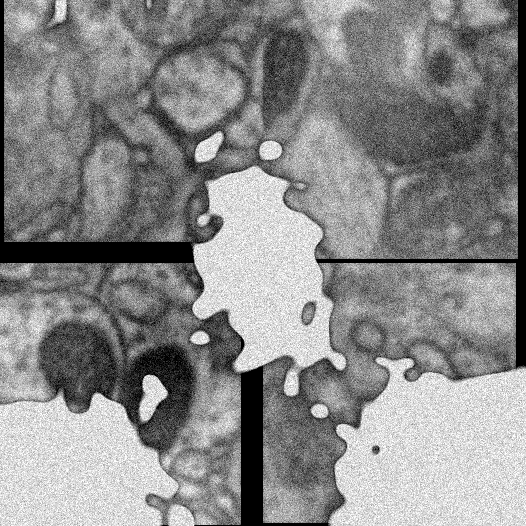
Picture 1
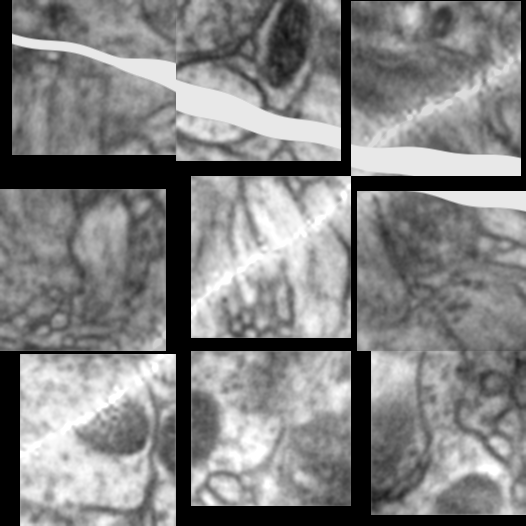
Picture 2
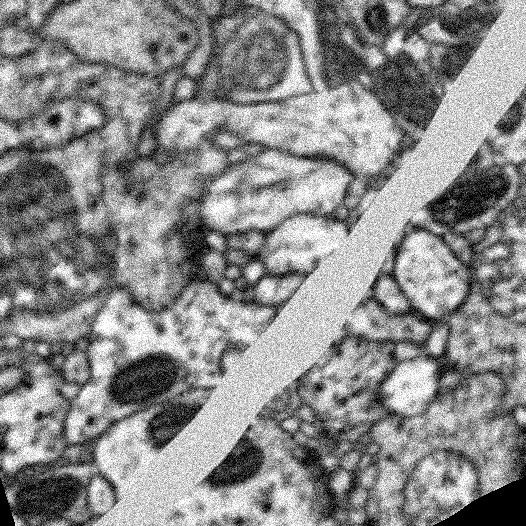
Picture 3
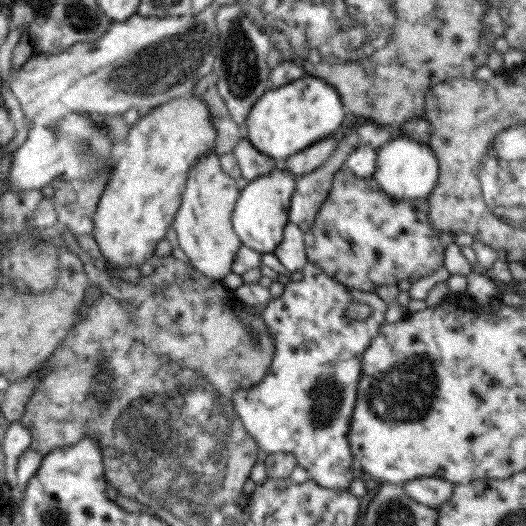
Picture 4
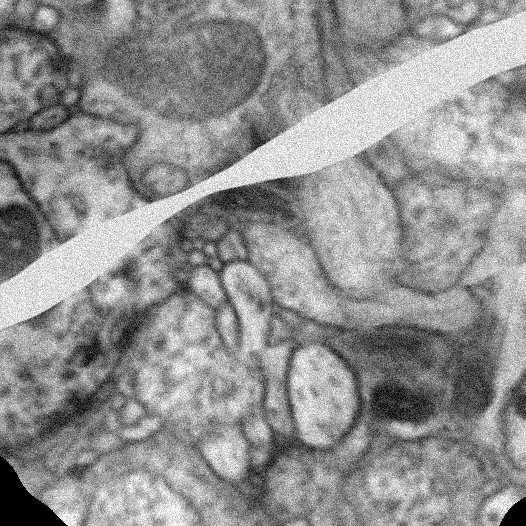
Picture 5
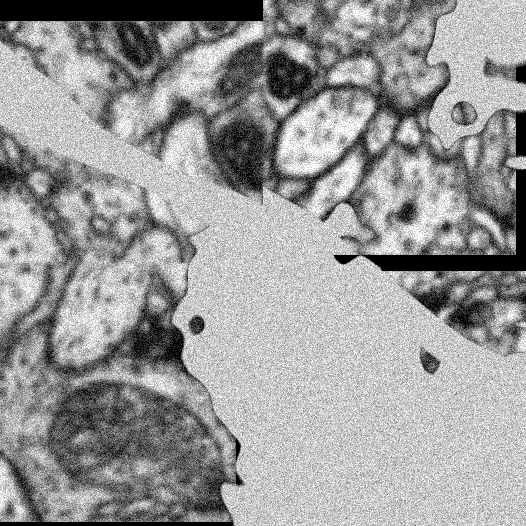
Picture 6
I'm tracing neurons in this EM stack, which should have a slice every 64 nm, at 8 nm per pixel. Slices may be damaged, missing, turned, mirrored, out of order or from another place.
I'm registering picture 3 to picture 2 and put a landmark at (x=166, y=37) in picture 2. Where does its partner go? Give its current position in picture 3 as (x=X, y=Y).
(x=503, y=315)

